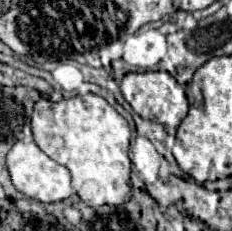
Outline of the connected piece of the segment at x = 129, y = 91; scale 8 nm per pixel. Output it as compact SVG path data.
M145 71L145 73L127 73L121 81L121 93L127 99L127 103L133 107L135 113L139 113L143 119L151 119L161 123L169 133L175 133L183 117L187 115L189 103L185 97L185 89L175 81L173 75L167 71Z

